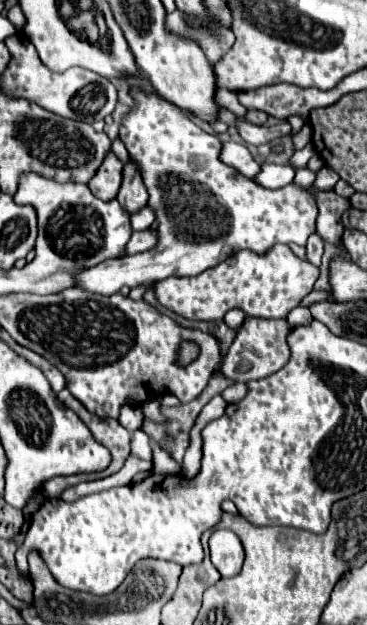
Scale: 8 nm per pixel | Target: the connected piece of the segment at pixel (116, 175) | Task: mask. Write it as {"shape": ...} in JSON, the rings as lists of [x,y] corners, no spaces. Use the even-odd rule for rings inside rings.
{"shape":[[[110,152],[102,166],[98,168],[96,176],[88,182],[90,190],[96,198],[102,198],[104,202],[110,202],[116,198],[122,182],[122,162]]]}

